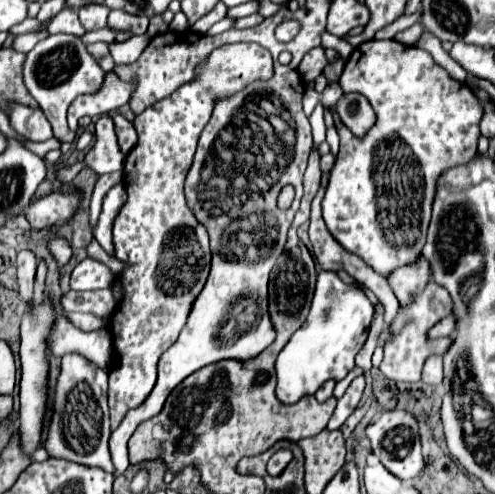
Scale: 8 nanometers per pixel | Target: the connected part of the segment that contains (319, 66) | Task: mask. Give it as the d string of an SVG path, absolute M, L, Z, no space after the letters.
M318 46L306 53L298 67L302 79L306 82L314 81L323 73L328 60L325 56L325 48Z

